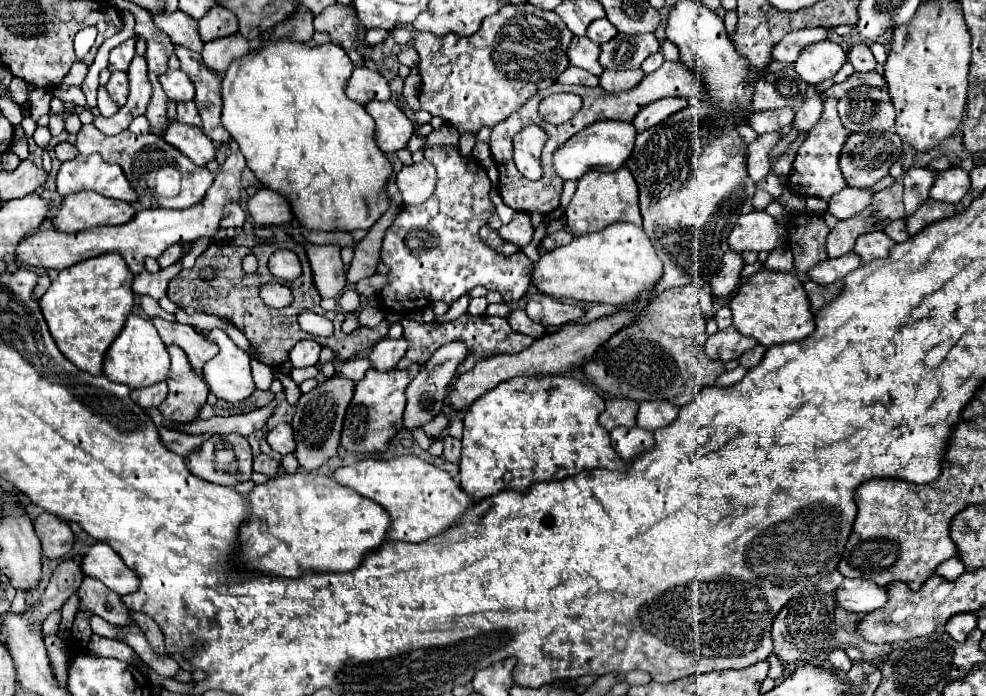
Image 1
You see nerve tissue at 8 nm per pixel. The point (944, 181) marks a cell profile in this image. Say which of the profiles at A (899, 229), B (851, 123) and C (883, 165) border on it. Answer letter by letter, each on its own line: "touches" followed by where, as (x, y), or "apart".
A: apart
B: apart
C: apart

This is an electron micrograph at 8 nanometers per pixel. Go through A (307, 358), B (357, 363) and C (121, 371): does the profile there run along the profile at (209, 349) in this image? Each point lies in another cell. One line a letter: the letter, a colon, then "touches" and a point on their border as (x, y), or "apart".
A: apart
B: apart
C: touches (158, 333)

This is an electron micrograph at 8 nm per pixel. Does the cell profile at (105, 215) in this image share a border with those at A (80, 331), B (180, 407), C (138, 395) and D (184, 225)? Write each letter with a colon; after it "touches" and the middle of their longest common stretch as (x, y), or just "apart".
A: apart
B: apart
C: apart
D: touches (95, 226)

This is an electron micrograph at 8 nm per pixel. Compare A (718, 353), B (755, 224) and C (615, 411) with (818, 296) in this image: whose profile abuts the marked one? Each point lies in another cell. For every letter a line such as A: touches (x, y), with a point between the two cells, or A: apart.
A: apart
B: apart
C: apart

